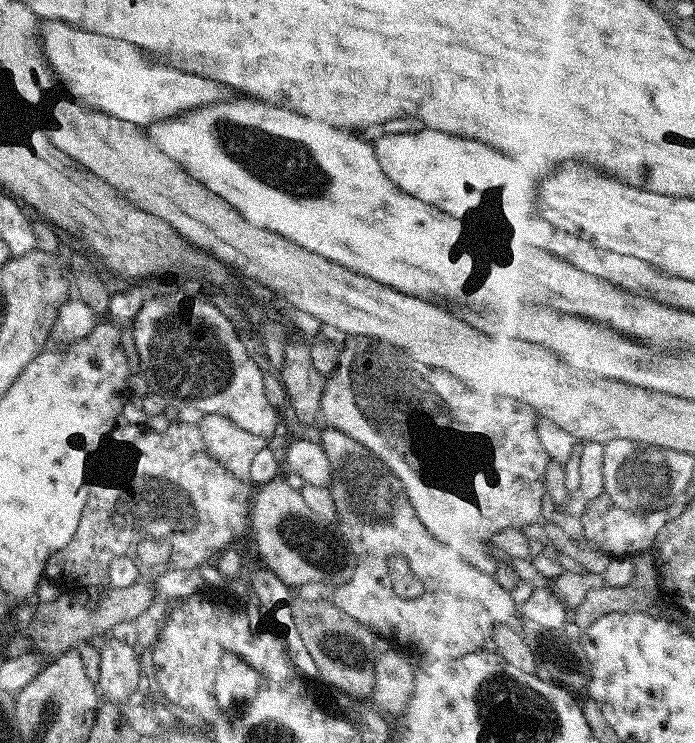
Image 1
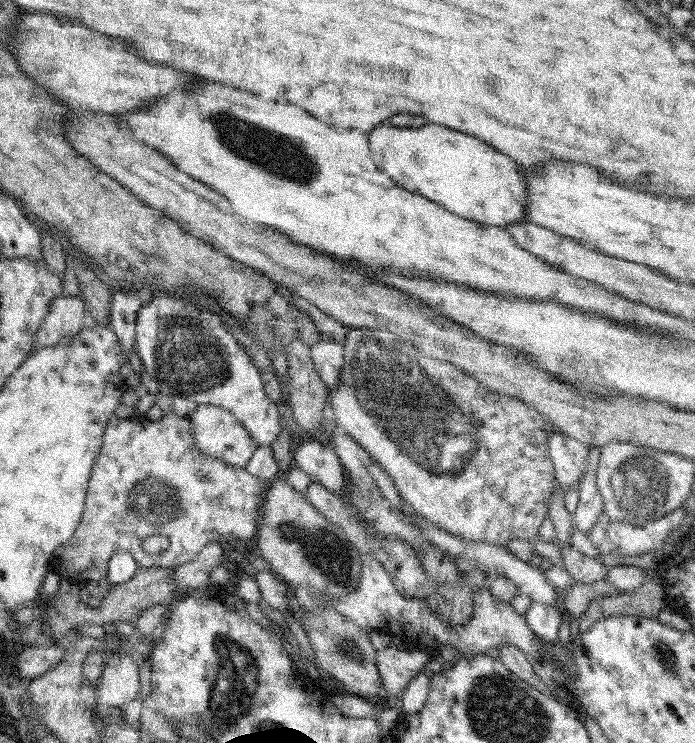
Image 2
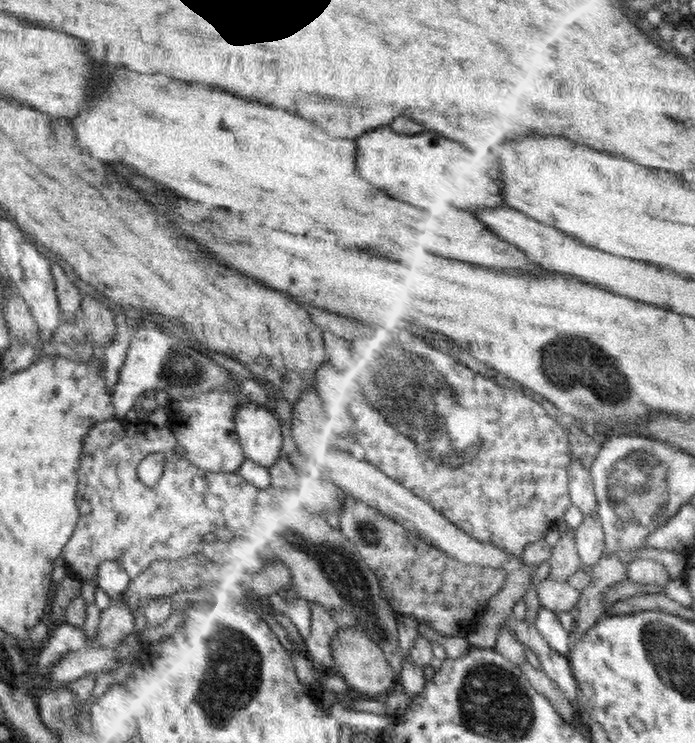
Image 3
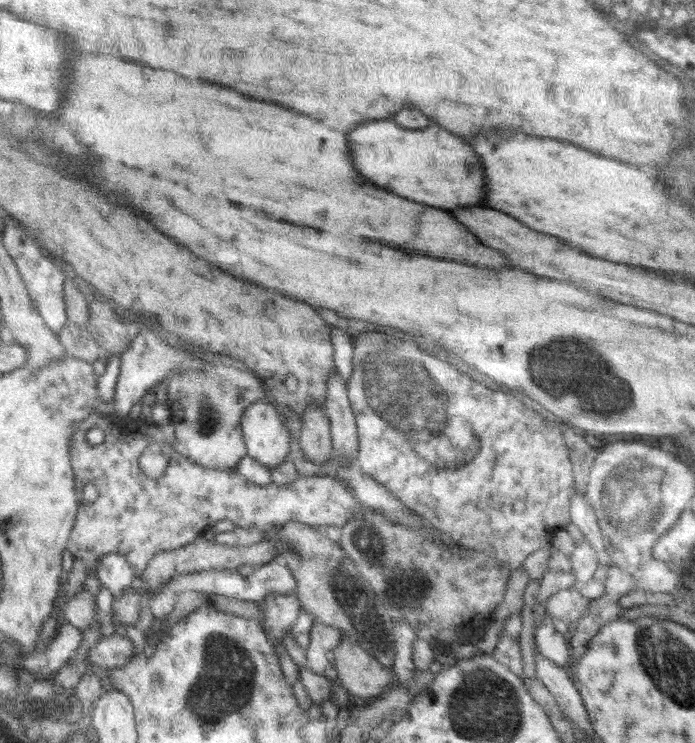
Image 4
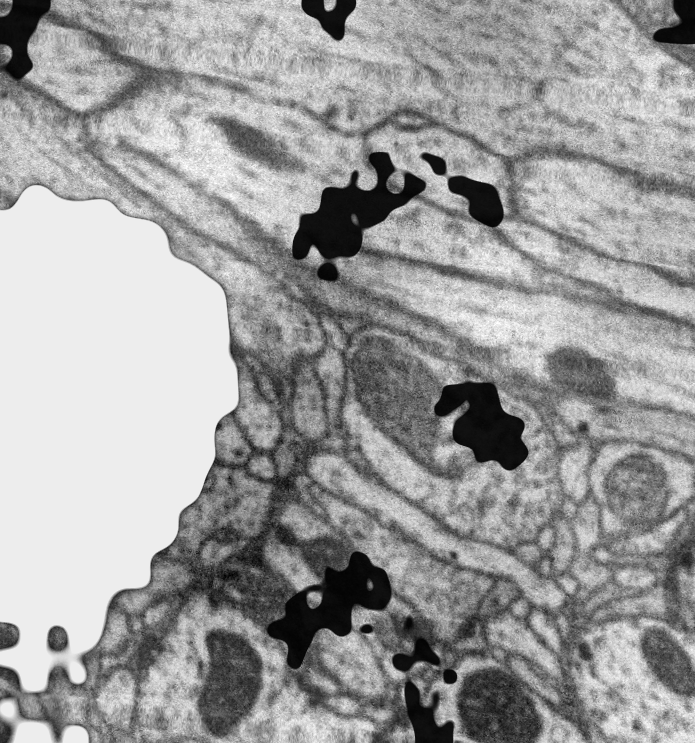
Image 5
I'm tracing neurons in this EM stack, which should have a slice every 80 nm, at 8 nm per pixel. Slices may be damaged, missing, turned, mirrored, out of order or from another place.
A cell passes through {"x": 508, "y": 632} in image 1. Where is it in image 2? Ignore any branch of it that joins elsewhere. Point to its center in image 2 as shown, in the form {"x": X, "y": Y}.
{"x": 512, "y": 656}

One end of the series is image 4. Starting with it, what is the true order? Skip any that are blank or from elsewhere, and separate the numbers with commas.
4, 3, 5, 2, 1

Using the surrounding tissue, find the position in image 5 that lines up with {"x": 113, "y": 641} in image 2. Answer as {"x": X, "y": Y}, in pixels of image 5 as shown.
{"x": 113, "y": 641}

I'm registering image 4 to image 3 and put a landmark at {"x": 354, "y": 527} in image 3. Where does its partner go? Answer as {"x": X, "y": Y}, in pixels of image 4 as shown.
{"x": 351, "y": 532}

